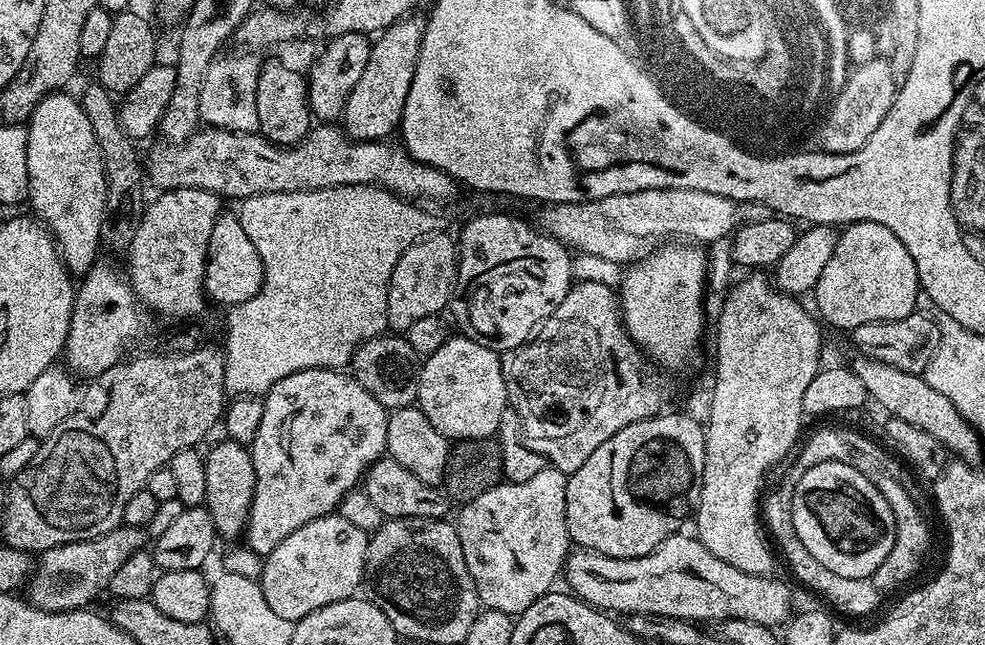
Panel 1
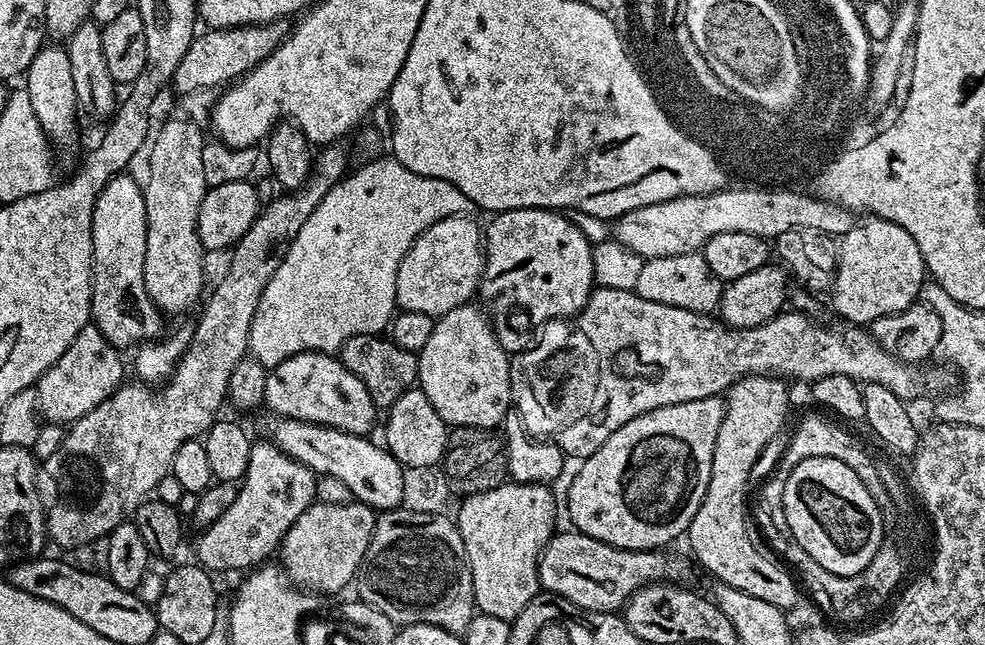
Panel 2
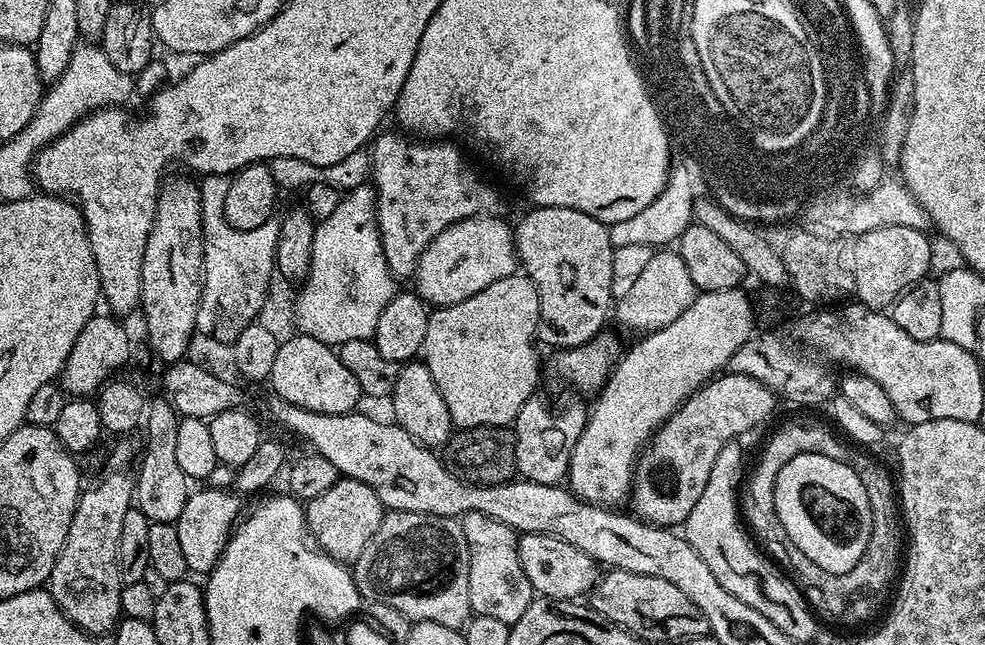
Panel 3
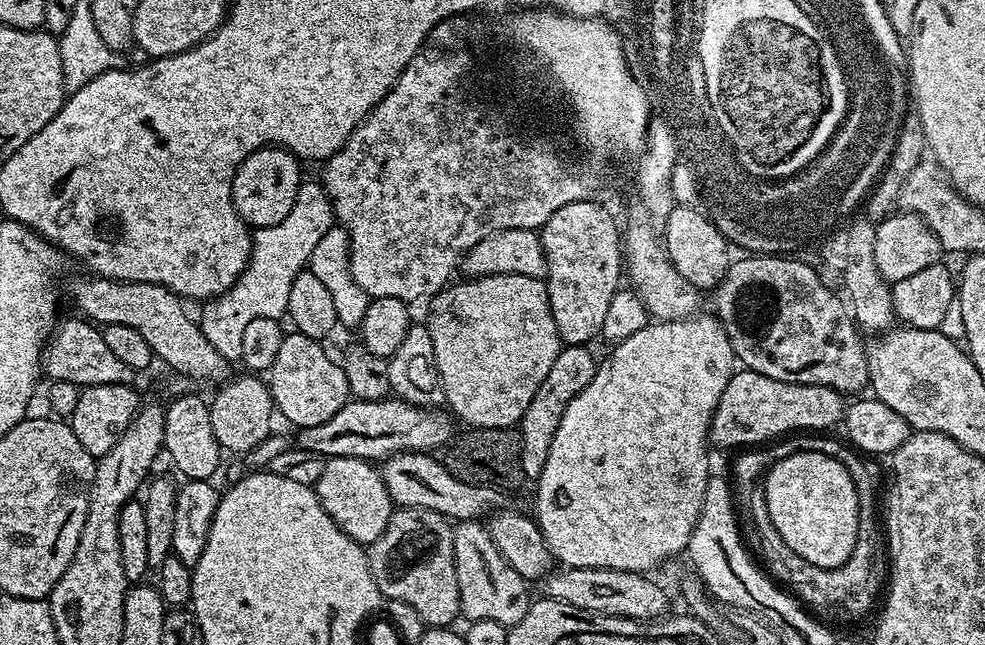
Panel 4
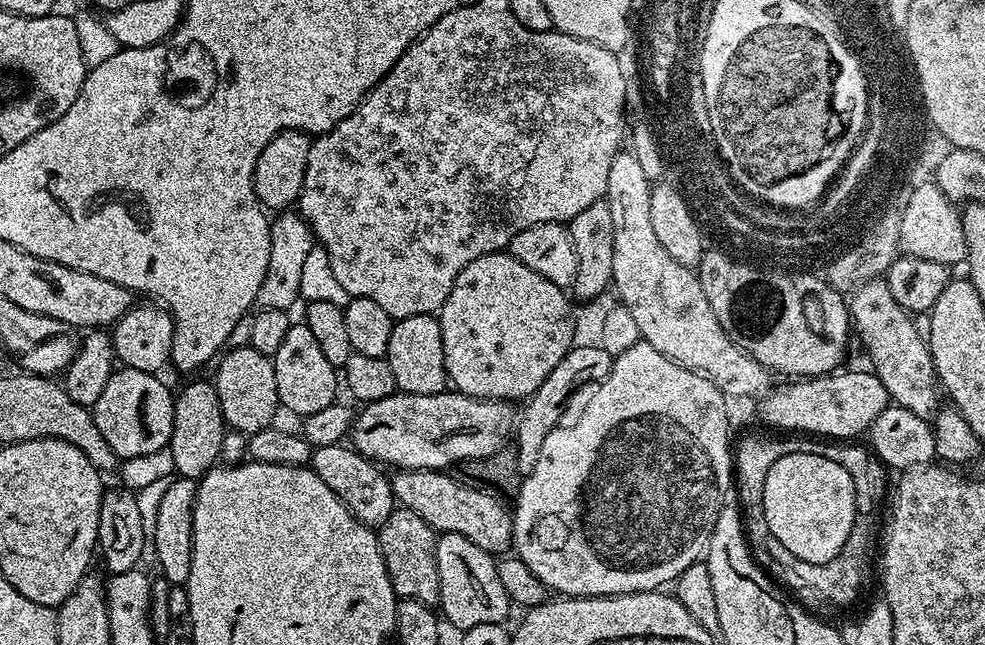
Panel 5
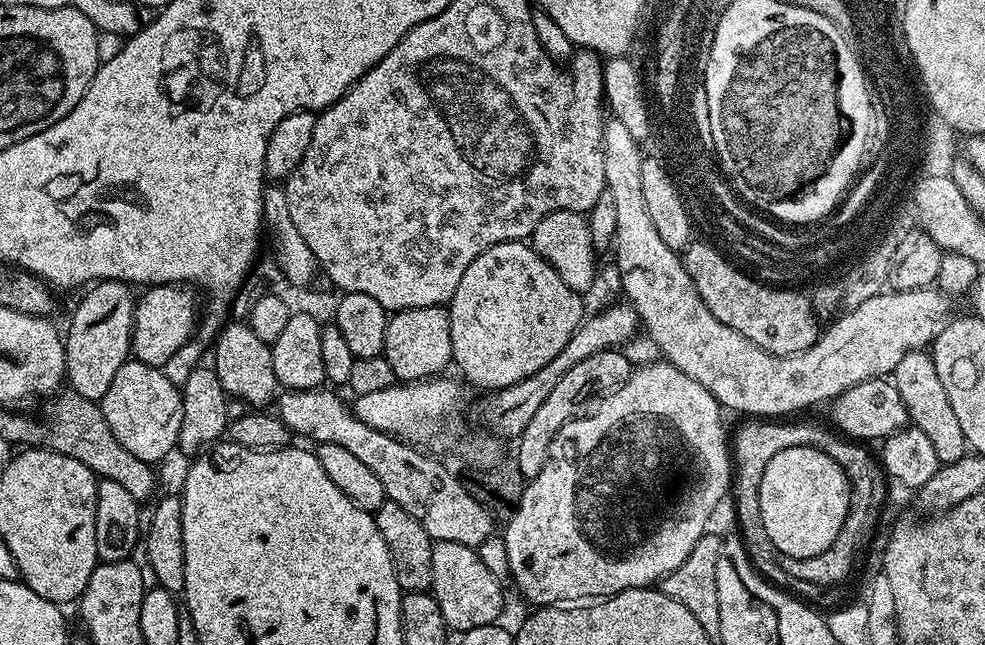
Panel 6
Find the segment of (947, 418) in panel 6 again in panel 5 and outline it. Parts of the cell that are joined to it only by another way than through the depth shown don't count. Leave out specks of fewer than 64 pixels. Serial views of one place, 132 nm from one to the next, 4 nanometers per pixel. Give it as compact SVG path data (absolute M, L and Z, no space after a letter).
M879 277L864 283L853 292L848 305L853 329L868 352L872 371L886 386L889 399L919 417L933 417L939 405L939 387L927 339L918 332L913 317L894 300L888 282Z

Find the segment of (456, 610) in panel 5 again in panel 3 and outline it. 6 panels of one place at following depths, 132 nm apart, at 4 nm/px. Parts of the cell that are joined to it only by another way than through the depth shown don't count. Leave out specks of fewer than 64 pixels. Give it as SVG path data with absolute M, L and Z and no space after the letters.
M467 512L462 517L464 537L468 543L468 577L470 578L470 606L477 616L498 618L509 626L526 614L526 606L534 598L532 583L522 570L518 558L520 541L510 526L490 518L486 514Z

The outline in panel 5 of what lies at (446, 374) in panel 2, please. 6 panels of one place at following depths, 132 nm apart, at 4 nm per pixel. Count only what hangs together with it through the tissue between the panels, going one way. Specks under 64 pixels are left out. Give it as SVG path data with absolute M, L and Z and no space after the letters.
M507 250L474 258L474 262L454 278L454 286L438 313L444 365L451 387L479 400L527 400L546 382L546 374L572 349L574 308L568 305L568 296L565 289L554 286L550 278L542 278L542 274L530 270L530 266L522 266Z

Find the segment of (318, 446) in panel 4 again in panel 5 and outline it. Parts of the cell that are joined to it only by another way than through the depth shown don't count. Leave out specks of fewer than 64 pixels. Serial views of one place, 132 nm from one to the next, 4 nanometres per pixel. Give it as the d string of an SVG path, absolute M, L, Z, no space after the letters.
M455 390L438 394L410 394L397 391L390 398L365 404L355 413L350 429L350 444L367 460L377 465L393 464L396 470L448 470L461 460L486 458L505 447L504 440L513 435L518 412L507 400L479 400Z

